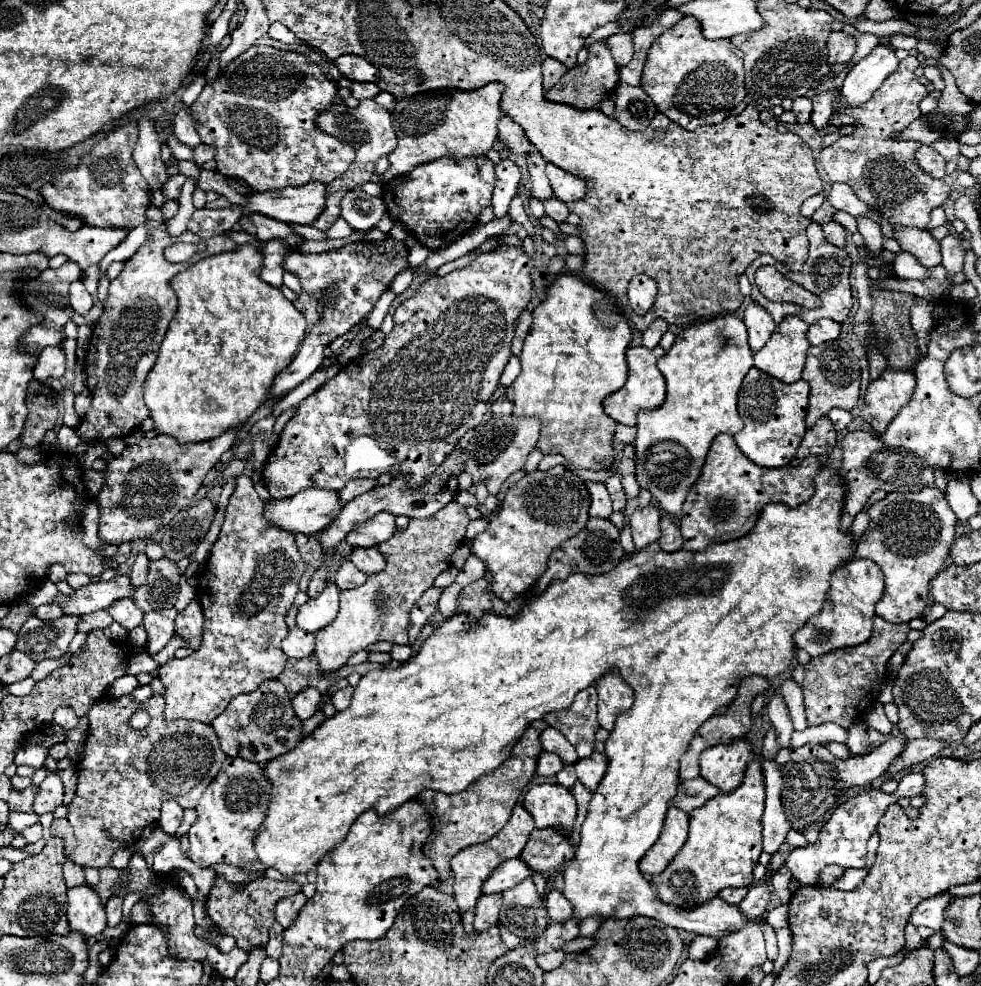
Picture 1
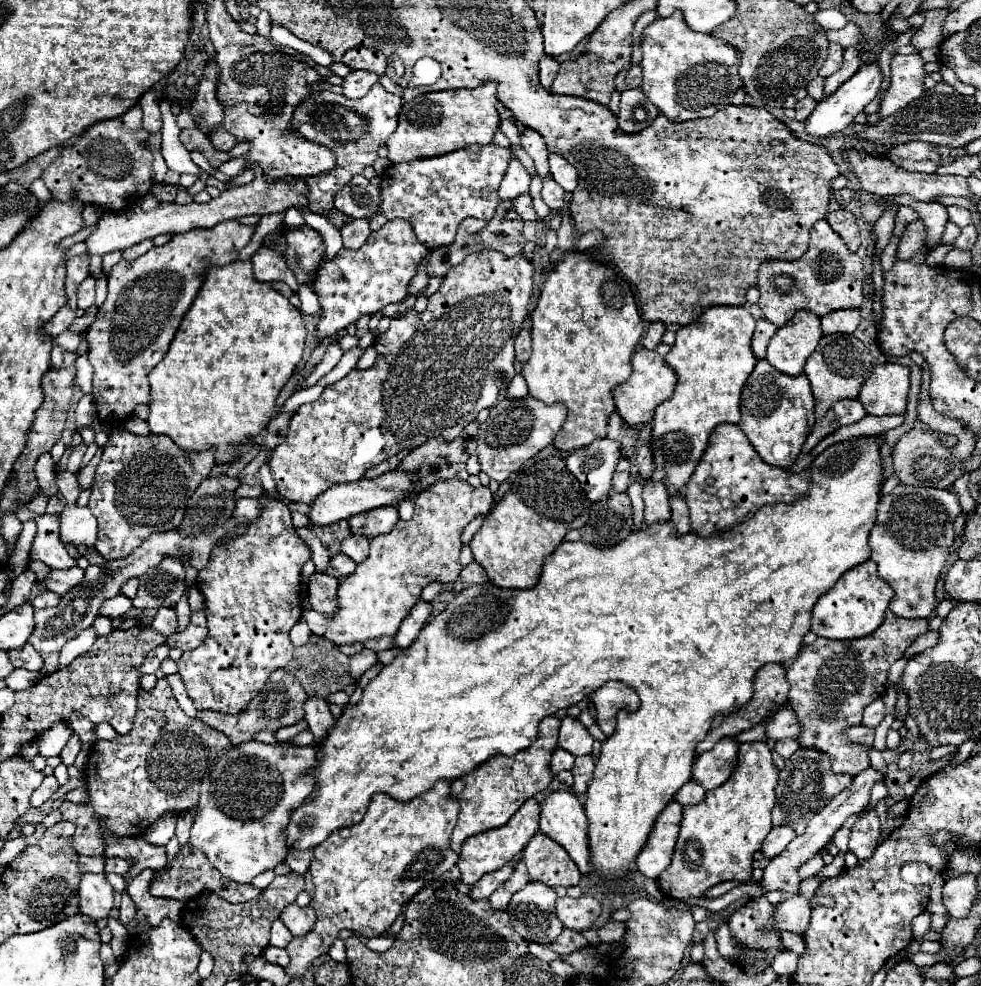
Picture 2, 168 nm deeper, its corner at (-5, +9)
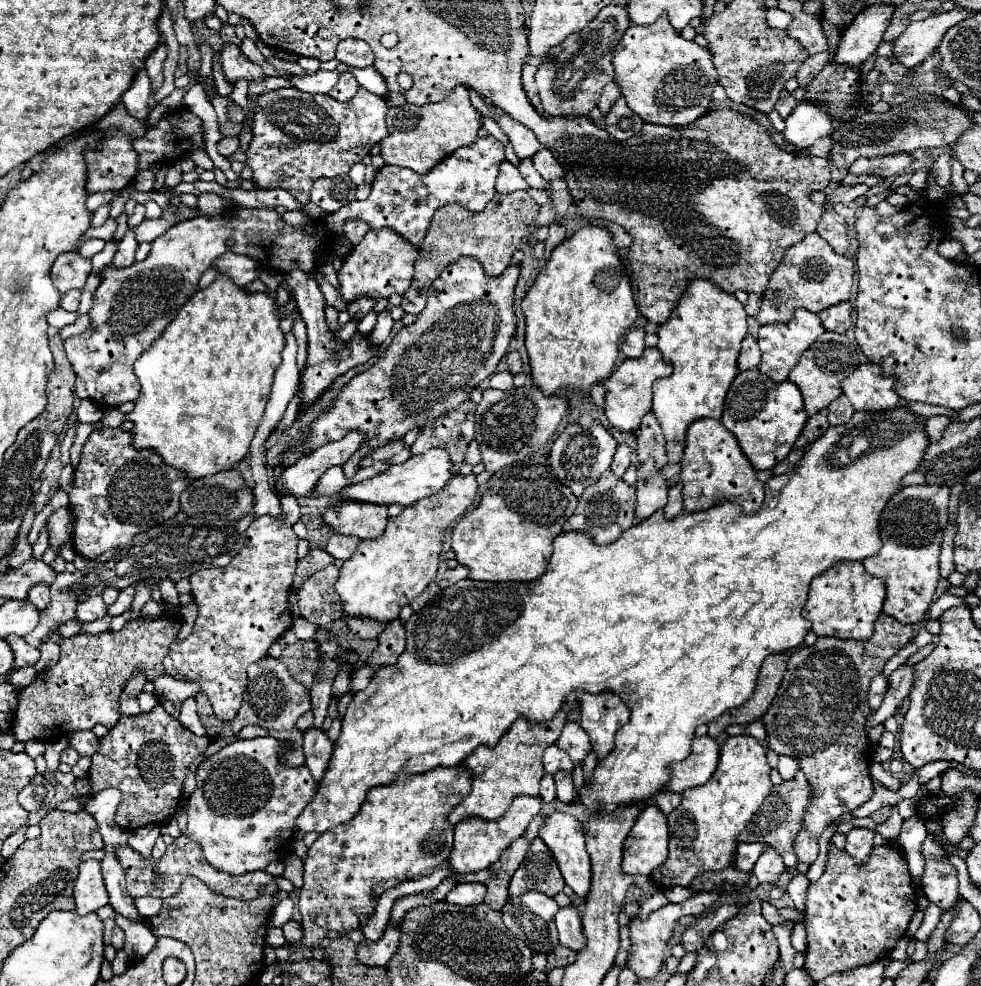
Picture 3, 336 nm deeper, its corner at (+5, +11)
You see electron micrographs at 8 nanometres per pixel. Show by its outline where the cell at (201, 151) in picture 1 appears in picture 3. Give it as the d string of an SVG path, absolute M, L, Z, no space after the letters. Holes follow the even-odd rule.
M222 137L218 141L218 151L224 157L230 157L238 149L238 137Z

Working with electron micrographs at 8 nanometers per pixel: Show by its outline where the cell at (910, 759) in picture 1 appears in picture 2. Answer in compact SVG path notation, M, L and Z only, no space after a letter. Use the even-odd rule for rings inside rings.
M870 767L870 769L866 769L866 773L860 773L858 777L854 777L854 781L852 781L852 785L850 785L848 789L844 789L842 793L838 793L824 809L820 809L820 811L810 819L810 825L806 827L806 831L804 831L802 835L798 835L798 837L786 847L786 851L784 851L782 855L774 857L774 861L770 861L770 865L764 869L764 877L762 877L762 881L760 881L760 885L762 885L762 895L766 895L768 891L776 891L776 889L778 889L778 891L788 891L788 893L798 893L798 883L800 883L798 867L800 867L802 863L806 863L820 847L824 847L826 841L842 827L842 823L844 823L850 815L858 813L864 805L868 805L872 785L878 783L878 781L882 781L882 779L884 779L882 773L878 773L876 769Z

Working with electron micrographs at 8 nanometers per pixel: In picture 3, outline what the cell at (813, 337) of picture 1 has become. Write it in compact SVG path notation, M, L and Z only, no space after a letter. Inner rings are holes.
M844 301L838 305L832 305L824 311L818 313L818 317L822 319L822 325L826 331L834 331L834 333L846 333L850 327L850 313L852 313L852 303Z

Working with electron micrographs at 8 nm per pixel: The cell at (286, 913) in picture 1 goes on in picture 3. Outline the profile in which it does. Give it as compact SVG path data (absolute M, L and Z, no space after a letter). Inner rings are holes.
M294 919L286 921L282 925L282 931L284 931L288 943L298 943L302 939L302 925L300 925L300 921L294 921Z

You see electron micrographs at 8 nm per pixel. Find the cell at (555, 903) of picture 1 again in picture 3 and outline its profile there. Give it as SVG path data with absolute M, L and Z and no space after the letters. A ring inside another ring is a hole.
M574 905L560 907L556 913L556 927L560 933L560 943L570 947L572 951L580 951L584 947L584 935L582 935L582 919Z

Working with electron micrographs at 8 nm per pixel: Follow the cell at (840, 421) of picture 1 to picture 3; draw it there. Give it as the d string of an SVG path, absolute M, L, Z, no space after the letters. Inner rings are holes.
M840 395L838 399L834 399L828 405L828 421L830 421L830 425L844 425L844 423L848 423L852 419L852 415L854 415L854 407L844 395Z

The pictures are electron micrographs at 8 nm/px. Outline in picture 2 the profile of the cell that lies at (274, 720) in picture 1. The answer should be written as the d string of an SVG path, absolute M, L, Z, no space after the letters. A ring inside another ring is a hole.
M276 669L266 685L258 691L258 697L254 697L254 701L250 701L248 709L244 713L238 713L238 715L224 715L224 713L218 713L218 711L202 711L198 713L198 719L206 725L210 725L212 729L224 733L232 745L240 745L244 741L250 741L254 739L254 735L262 729L266 731L276 731L280 727L286 727L286 725L296 725L298 721L304 719L304 703L306 703L308 695L304 693L302 685L298 685L298 679L294 679L290 673L286 673L284 669Z

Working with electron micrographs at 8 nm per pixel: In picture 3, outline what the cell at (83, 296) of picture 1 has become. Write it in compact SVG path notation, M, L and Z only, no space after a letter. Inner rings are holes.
M70 289L64 297L62 297L62 301L60 301L60 307L64 307L66 311L76 311L78 309L78 305L80 305L80 289Z

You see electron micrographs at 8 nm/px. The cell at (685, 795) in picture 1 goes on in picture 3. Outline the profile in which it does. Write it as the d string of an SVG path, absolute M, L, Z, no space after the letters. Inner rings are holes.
M662 791L654 797L654 803L668 815L674 807L678 807L682 801L682 795L680 793L674 793L674 791Z

